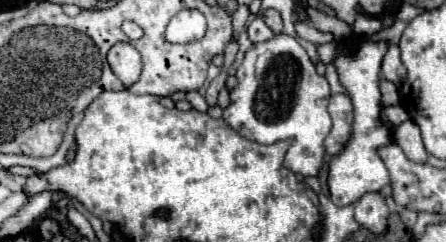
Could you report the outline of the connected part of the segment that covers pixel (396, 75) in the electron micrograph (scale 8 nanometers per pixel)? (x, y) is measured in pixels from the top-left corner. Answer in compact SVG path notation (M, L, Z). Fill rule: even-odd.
M392 44L384 56L384 62L382 62L382 76L394 84L402 84L408 76L402 60L400 60L400 50L396 44Z

